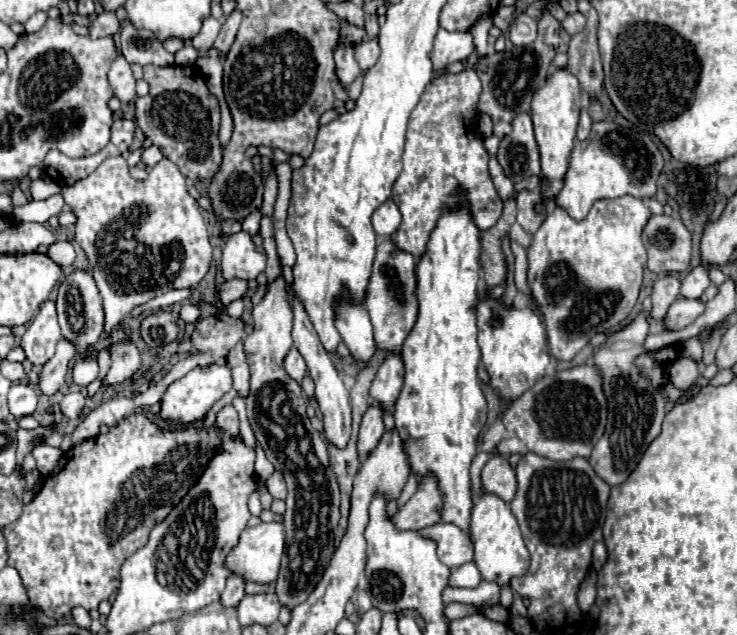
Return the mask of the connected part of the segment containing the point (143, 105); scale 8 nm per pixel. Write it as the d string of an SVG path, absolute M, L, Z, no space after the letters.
M144 67L144 81L150 85L146 97L136 99L136 123L142 133L178 165L180 173L188 179L212 179L222 163L222 149L218 141L220 105L208 91L196 67Z

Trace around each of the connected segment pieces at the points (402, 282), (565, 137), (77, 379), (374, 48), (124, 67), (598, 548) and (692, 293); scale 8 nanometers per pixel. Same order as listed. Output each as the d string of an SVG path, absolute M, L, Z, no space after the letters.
M384 241L376 247L376 257L372 265L370 283L366 289L364 305L370 313L374 325L374 341L376 347L390 353L400 353L402 345L412 331L418 317L418 299L416 299L416 259L410 253L404 253L392 245L392 241Z
M556 69L546 79L544 87L540 87L532 97L532 121L534 121L534 133L542 157L542 175L546 183L550 183L550 187L542 189L546 199L552 199L562 189L562 179L568 169L568 159L576 139L576 127L580 115L578 93L580 93L578 79L568 69Z
M82 357L76 361L74 365L74 383L80 385L80 387L88 387L94 379L98 377L98 363L88 359L88 357Z
M370 39L370 41L356 47L356 61L362 71L368 71L378 61L378 55L380 55L378 39Z
M122 55L112 63L110 73L108 73L108 81L114 87L114 93L122 103L130 103L136 99L136 87L134 87L136 79L132 75L128 61Z
M598 541L594 545L594 555L592 555L592 567L600 571L607 559L607 549L603 541Z
M700 265L700 267L692 269L688 277L684 277L684 281L682 281L682 297L698 299L708 285L710 285L708 269L704 265Z

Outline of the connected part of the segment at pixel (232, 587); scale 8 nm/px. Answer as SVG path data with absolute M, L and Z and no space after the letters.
M228 577L220 603L224 607L238 607L242 597L244 597L244 581L240 581L240 577Z

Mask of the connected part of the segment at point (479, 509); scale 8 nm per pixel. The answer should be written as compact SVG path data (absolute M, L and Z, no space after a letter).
M484 493L472 509L470 537L474 543L474 563L478 565L484 581L494 581L498 585L508 585L512 577L520 577L528 571L530 553L518 529L518 521L510 511L510 505L496 495Z

